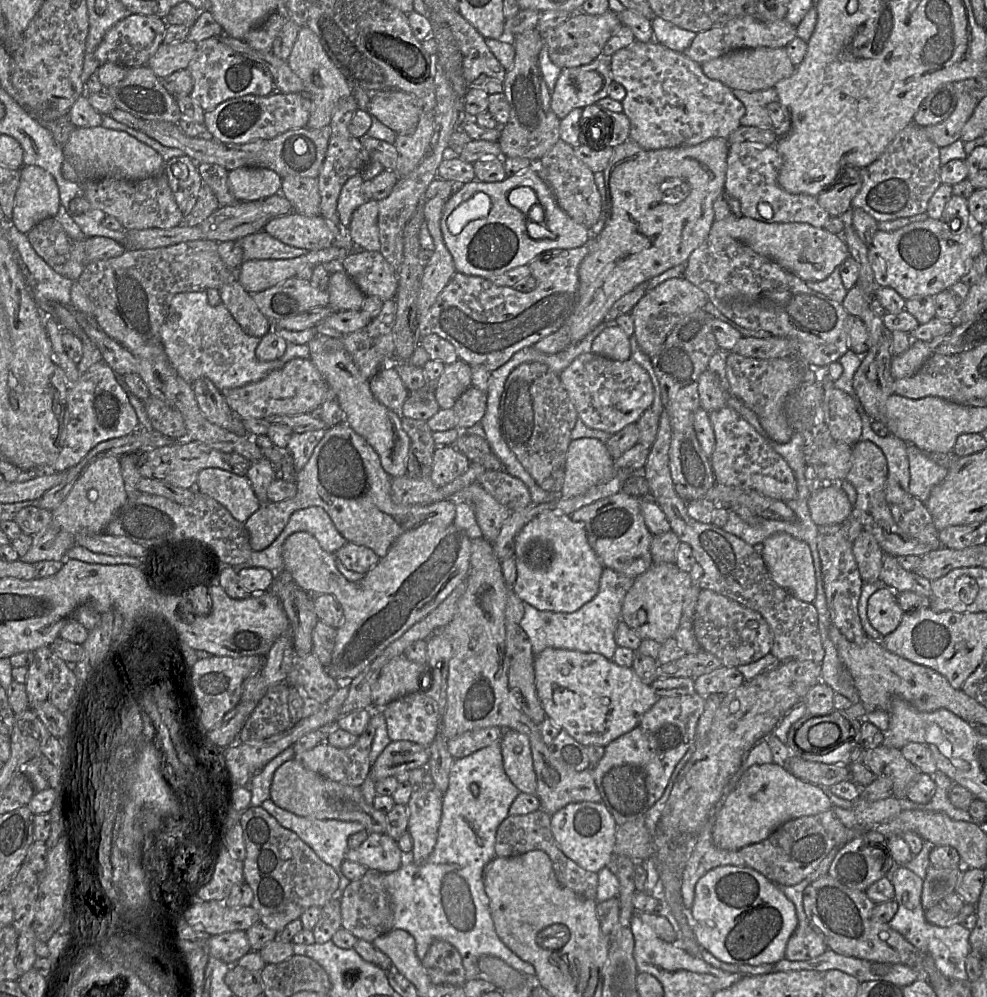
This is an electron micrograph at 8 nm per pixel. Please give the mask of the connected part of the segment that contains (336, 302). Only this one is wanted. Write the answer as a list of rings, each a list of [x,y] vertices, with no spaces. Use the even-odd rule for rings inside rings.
[[[343,271],[330,275],[329,306],[336,311],[362,310],[365,295]]]

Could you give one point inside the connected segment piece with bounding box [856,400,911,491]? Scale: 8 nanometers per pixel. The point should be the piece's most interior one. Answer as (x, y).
(895, 450)

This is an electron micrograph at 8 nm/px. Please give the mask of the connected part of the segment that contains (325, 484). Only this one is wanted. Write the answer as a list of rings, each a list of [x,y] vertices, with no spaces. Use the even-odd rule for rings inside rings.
[[[346,422],[330,426],[307,464],[296,473],[296,495],[283,501],[262,504],[244,522],[250,546],[253,551],[264,550],[280,535],[295,511],[310,506],[323,508],[347,543],[366,546],[379,559],[386,556],[395,540],[406,531],[425,523],[454,523],[454,501],[445,498],[429,505],[397,504],[391,498],[392,480],[383,469],[376,451]]]

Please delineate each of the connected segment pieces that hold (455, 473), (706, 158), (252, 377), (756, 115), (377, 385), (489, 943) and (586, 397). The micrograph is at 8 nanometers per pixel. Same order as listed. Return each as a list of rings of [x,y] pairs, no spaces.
[[[438,446],[433,454],[433,467],[430,474],[431,481],[442,487],[464,474],[471,462],[452,446]]]
[[[711,138],[688,147],[645,150],[628,139],[616,146],[603,171],[606,189],[606,223],[596,237],[594,249],[579,266],[579,298],[566,320],[570,343],[578,343],[605,319],[613,304],[638,285],[666,270],[686,263],[690,254],[707,238],[715,221],[713,203],[724,194],[729,142]]]
[[[205,291],[185,292],[173,296],[167,307],[161,338],[168,361],[179,376],[190,384],[207,378],[221,392],[261,381],[289,361],[309,357],[306,344],[288,343],[282,358],[259,361],[255,352],[261,338],[245,333],[222,303],[211,306]]]
[[[774,87],[758,91],[732,90],[737,99],[745,106],[745,114],[740,120],[741,126],[755,126],[772,129],[767,105],[778,101]]]
[[[393,364],[383,367],[370,380],[370,385],[374,397],[385,407],[400,415],[410,392]]]
[[[500,741],[469,756],[454,759],[449,773],[449,785],[442,802],[437,840],[426,861],[417,864],[406,858],[401,867],[385,873],[385,886],[394,913],[393,929],[407,931],[415,940],[416,954],[422,961],[436,940],[452,944],[460,953],[466,980],[481,976],[477,962],[482,955],[495,956],[529,979],[535,979],[535,968],[512,952],[498,937],[489,909],[489,898],[484,888],[486,867],[496,857],[495,839],[499,825],[509,816],[509,808],[521,792],[505,773]]]
[[[591,352],[576,357],[569,366],[562,370],[559,379],[573,403],[578,418],[589,428],[614,435],[625,426],[637,423],[640,416],[653,403],[653,388],[645,371],[631,359],[612,361]]]

